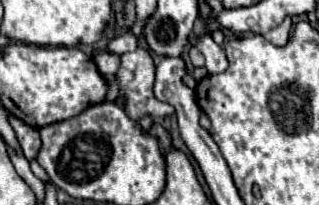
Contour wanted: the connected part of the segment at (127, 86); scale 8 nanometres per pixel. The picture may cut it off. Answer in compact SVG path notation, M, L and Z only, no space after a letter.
M138 48L136 52L122 54L122 64L116 72L118 96L126 100L124 112L130 120L140 120L144 116L170 116L174 108L154 96L154 74L156 66L148 48Z

